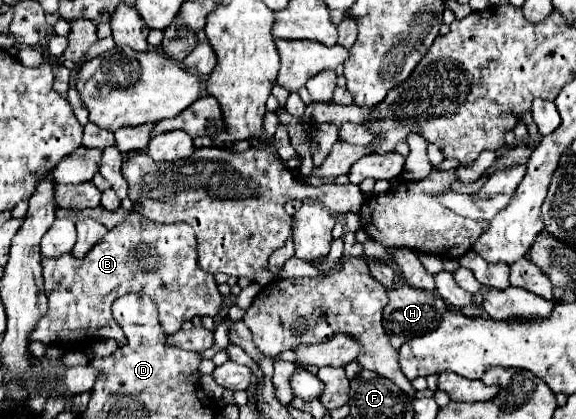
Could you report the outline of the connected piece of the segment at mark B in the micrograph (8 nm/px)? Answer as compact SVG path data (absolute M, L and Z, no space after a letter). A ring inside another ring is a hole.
M132 212L128 220L118 224L118 228L112 228L84 258L76 258L72 254L44 258L42 270L50 310L34 327L30 342L40 341L46 346L62 346L70 350L84 346L90 348L100 338L114 338L120 346L124 346L126 336L122 328L118 328L118 324L114 322L110 306L118 296L124 296L128 292L146 292L152 296L152 300L158 306L160 324L166 330L166 334L178 332L182 322L192 320L194 316L216 316L222 306L222 296L216 290L214 276L198 268L194 230L188 224L156 224L142 218L136 212Z

